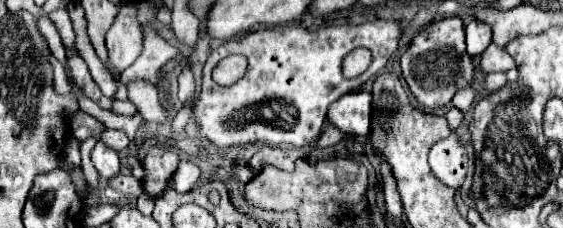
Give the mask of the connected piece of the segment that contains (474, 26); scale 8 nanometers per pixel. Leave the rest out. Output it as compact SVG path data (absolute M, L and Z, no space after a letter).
M472 19L468 25L466 25L466 45L468 45L468 53L472 57L478 57L484 53L484 49L490 45L492 41L492 29L490 25L478 21L478 19Z

